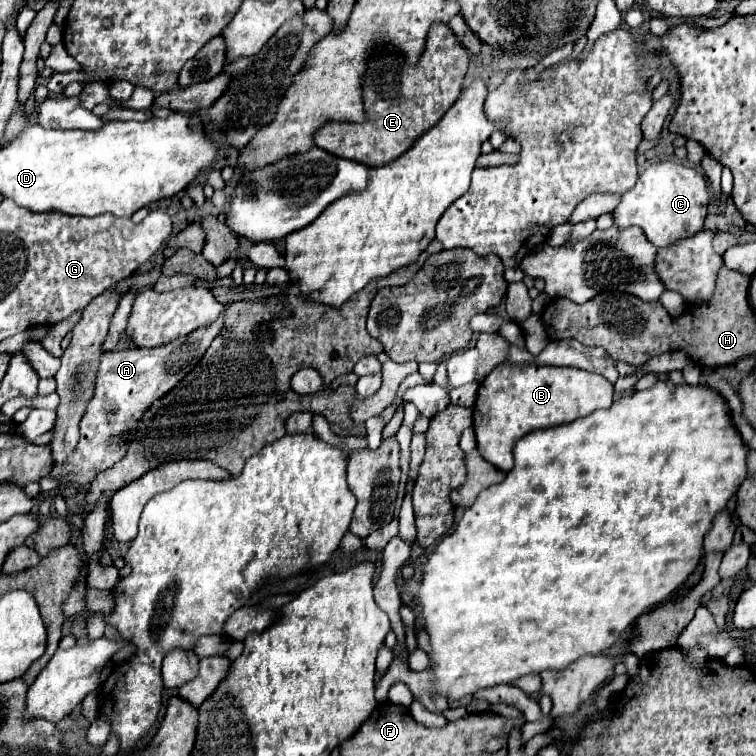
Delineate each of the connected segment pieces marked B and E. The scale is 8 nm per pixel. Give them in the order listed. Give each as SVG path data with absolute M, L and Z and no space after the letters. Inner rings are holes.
M498 364L480 384L474 404L474 434L478 452L496 468L508 472L514 466L512 446L524 434L548 426L568 424L594 410L612 404L614 386L600 374L590 374L580 368L556 366L512 366Z
M432 24L424 52L416 64L410 64L400 50L390 46L374 48L366 60L366 72L362 78L364 122L326 122L314 134L318 148L348 160L356 160L364 166L384 166L396 156L404 154L412 142L426 132L440 116L454 104L462 90L462 80L468 70L470 54L456 40L448 24Z

